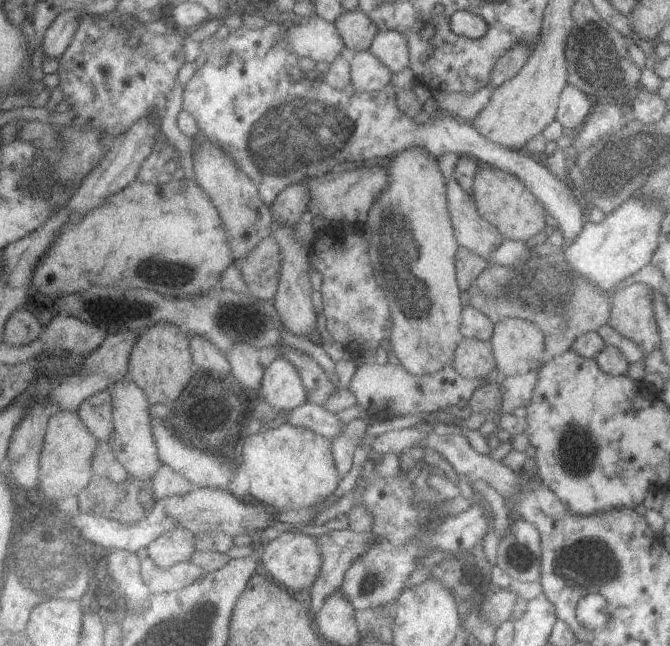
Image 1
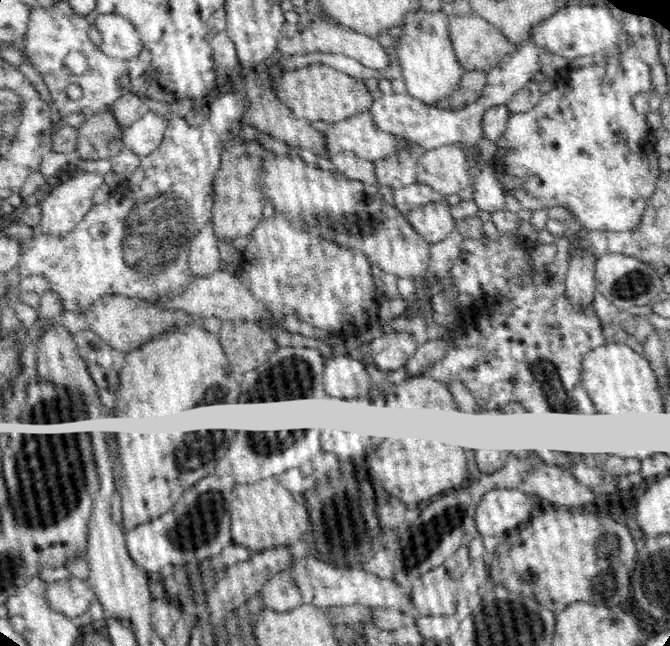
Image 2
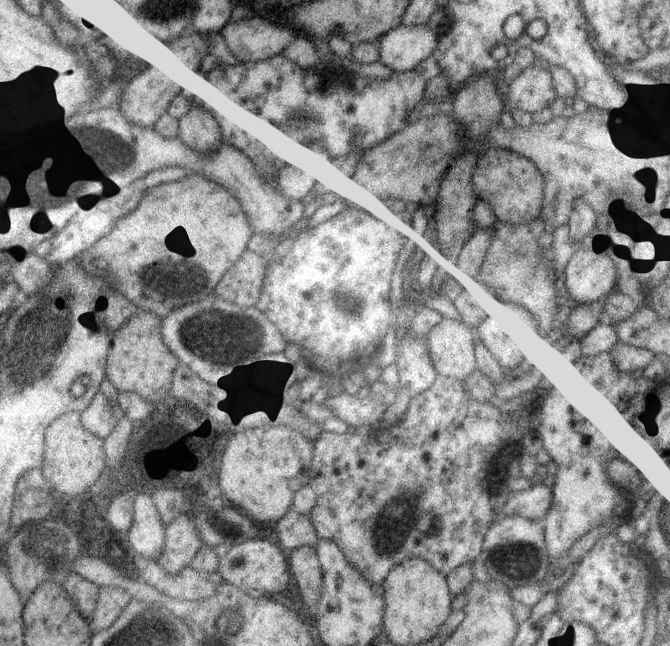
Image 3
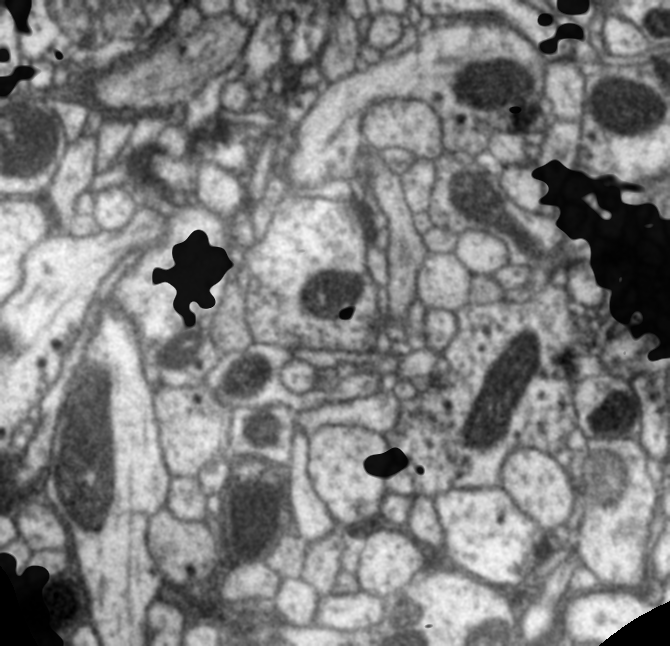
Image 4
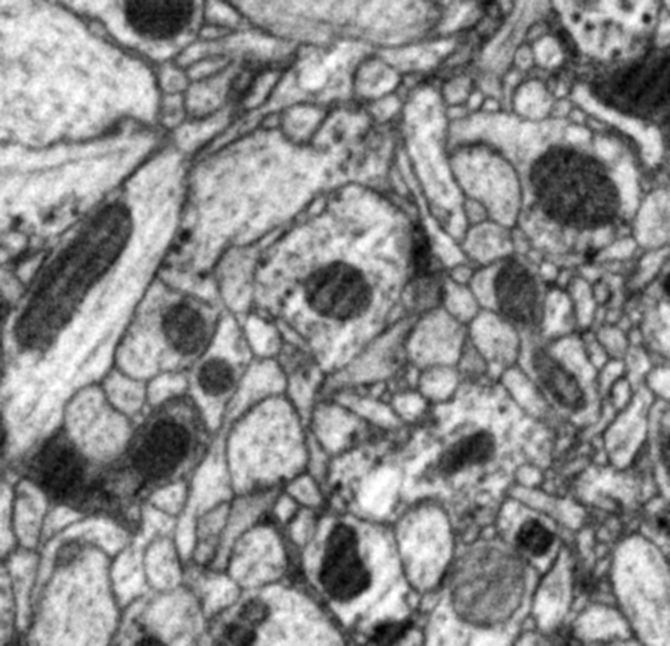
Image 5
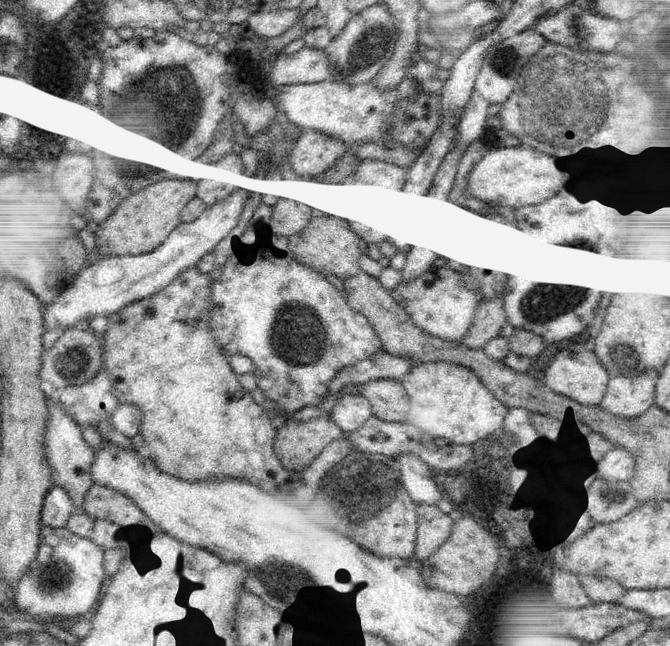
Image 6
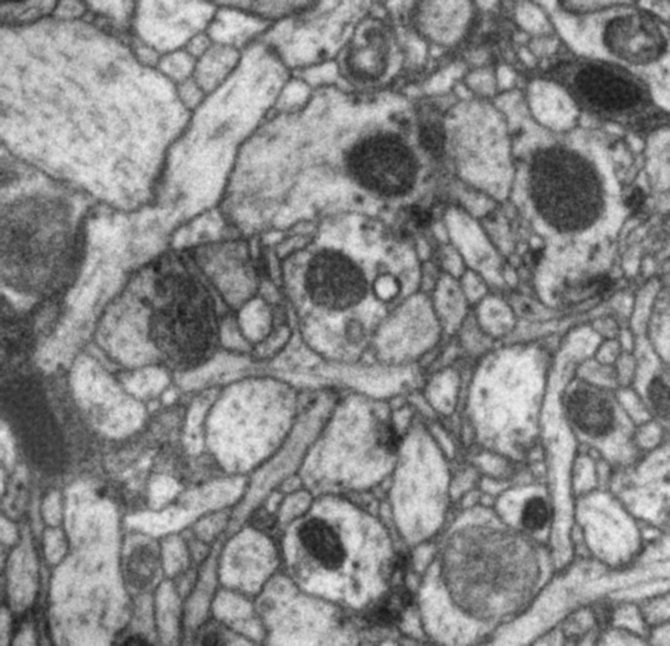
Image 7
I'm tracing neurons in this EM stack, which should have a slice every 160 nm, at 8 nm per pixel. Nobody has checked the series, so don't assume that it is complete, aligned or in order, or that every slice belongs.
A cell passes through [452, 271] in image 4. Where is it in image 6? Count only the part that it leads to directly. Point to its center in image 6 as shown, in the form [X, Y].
[331, 246]

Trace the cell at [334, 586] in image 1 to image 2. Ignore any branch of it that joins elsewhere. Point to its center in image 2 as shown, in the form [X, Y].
[436, 535]

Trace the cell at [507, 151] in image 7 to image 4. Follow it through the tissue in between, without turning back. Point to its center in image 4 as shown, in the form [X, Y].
[414, 126]

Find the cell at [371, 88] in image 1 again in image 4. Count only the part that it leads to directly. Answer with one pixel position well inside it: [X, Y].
[264, 48]

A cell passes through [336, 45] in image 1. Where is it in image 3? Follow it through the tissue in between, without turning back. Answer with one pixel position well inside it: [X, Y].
[251, 40]

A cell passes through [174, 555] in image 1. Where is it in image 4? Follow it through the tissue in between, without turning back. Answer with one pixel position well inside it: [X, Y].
[321, 569]

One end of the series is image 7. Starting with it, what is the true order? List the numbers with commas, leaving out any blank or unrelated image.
7, 6, 5, 4, 3, 2, 1

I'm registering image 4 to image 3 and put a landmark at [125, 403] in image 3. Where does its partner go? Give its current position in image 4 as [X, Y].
[199, 483]

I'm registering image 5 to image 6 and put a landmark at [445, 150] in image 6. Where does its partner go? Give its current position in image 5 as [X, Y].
[459, 453]

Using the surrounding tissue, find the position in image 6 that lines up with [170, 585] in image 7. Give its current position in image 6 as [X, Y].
[618, 460]

